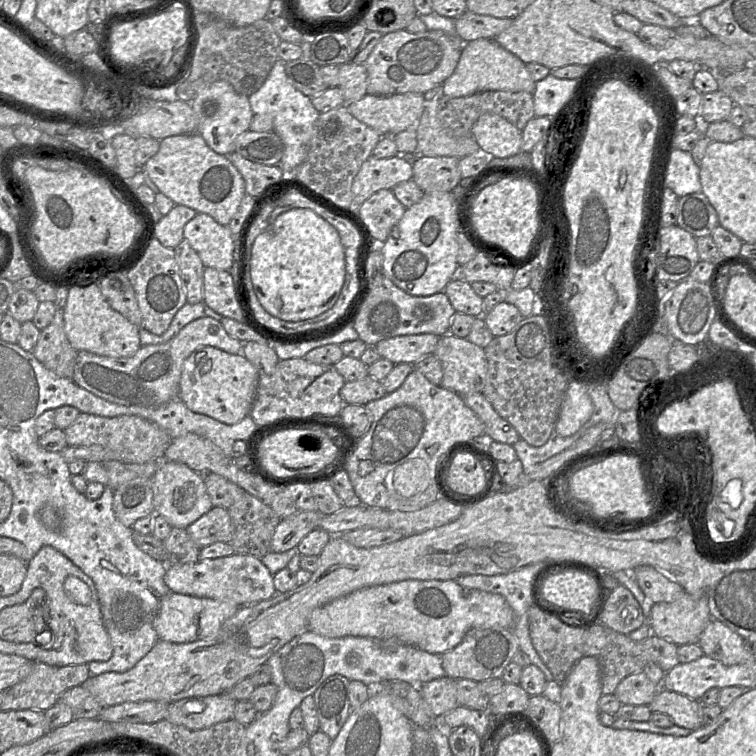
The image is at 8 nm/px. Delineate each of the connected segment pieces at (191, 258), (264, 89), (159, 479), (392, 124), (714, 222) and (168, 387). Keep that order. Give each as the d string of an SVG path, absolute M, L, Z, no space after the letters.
M183 239L174 252L180 268L180 275L186 286L187 302L196 304L203 301L204 265L186 239Z
M278 59L272 67L267 79L255 93L248 97L254 114L270 115L273 120L273 131L284 144L284 153L277 164L284 172L292 172L305 159L308 144L313 137L314 125L320 112L313 106L311 99L298 91L290 82L285 72L285 62Z
M162 459L151 483L154 513L163 516L172 527L186 529L213 507L203 476L185 464Z
M415 92L390 96L366 94L346 105L352 116L381 136L394 136L415 128L426 107L426 100L423 94Z
M696 192L679 197L676 225L695 238L708 236L719 225L718 215L707 197Z
M204 316L188 323L168 342L142 346L131 357L112 358L78 351L72 381L92 394L118 405L158 406L178 396L184 360L204 346L238 354L242 351L243 343L231 337L220 321Z

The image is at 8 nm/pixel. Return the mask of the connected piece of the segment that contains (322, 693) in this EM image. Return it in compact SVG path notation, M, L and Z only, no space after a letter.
M341 675L327 678L312 694L319 730L334 740L352 712L348 697L350 680Z

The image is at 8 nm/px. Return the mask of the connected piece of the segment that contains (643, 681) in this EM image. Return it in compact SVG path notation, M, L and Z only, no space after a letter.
M640 672L624 678L614 694L624 705L649 705L659 689L644 672Z

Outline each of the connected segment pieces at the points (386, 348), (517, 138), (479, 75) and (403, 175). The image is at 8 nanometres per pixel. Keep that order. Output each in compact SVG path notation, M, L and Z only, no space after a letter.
M430 333L399 335L378 342L375 348L381 358L386 358L393 364L416 364L434 354L439 339L440 336Z
M481 115L472 127L471 135L482 154L507 158L522 152L522 130L500 115Z
M481 38L462 45L461 56L453 74L442 84L442 94L452 98L485 91L525 91L533 94L536 82L526 64L501 47L494 39Z
M369 156L361 165L352 183L353 205L359 208L372 194L380 189L391 189L412 179L413 164L404 158L375 158Z

